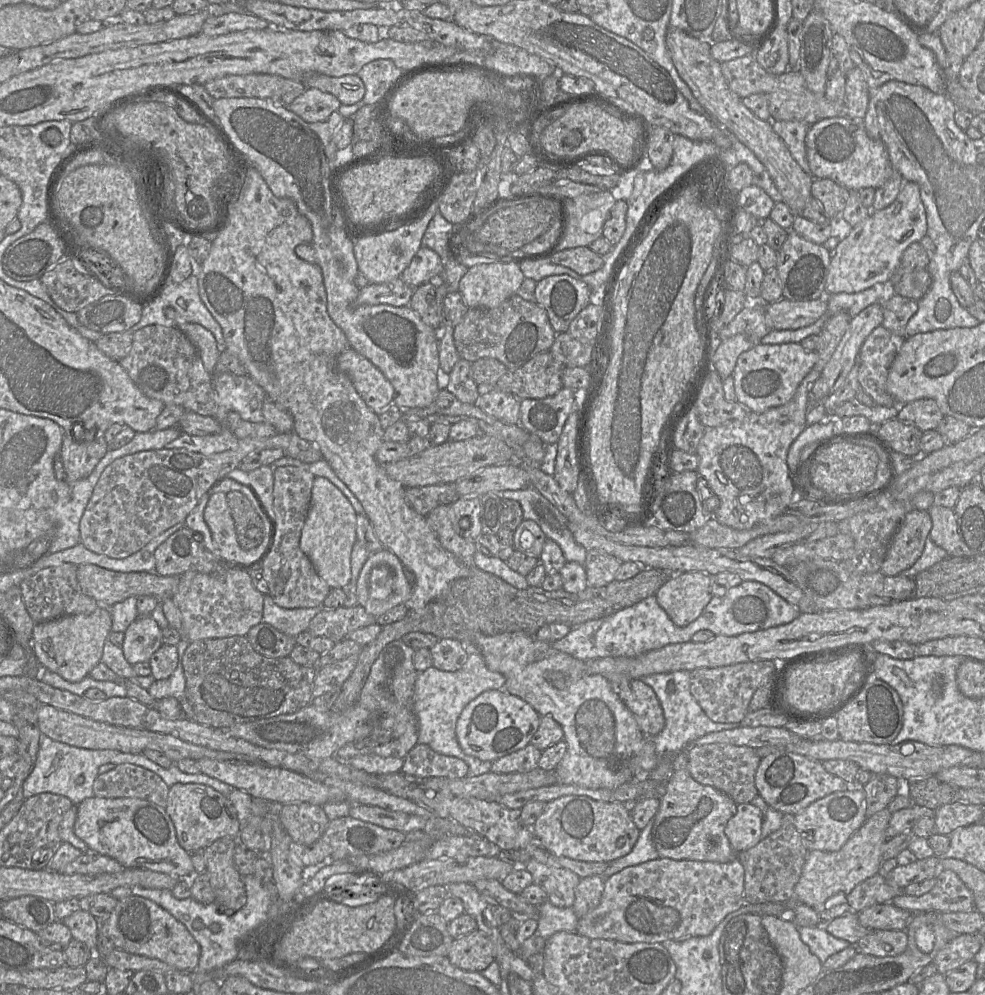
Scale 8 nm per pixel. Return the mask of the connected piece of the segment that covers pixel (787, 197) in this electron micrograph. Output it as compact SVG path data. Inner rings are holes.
M668 27L666 45L680 77L691 89L694 97L707 111L710 118L722 124L737 139L748 147L767 169L774 184L794 216L802 211L812 198L811 187L814 178L806 173L793 158L787 145L773 130L771 121L756 117L743 103L742 98L728 86L721 70L721 63L711 54L710 41L701 41L685 31Z

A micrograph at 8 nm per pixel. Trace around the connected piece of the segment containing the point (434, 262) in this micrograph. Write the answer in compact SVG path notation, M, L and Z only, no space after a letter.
M422 246L400 277L405 283L417 288L429 282L442 271L441 257L434 250Z

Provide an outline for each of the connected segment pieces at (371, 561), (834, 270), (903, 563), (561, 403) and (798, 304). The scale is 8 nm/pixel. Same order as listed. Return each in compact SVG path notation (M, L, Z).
M383 548L371 553L363 565L357 580L355 593L358 605L360 605L366 613L376 618L395 606L404 604L410 597L411 584L399 558L391 551Z
M905 181L896 199L886 208L870 211L870 215L855 227L847 231L846 236L832 252L826 277L827 294L858 293L873 287L877 283L886 283L900 265L905 249L914 242L920 242L927 233L927 219L917 183Z
M928 511L908 512L890 541L881 573L885 577L897 576L911 568L921 557L931 528L932 520Z
M563 387L553 396L542 399L523 399L520 401L519 425L532 435L536 435L544 444L556 444L569 415L578 410L575 391Z
M781 298L765 305L765 321L774 330L796 330L814 324L827 309L826 299L791 301Z

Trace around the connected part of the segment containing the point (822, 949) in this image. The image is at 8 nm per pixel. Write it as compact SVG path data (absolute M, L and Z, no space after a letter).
M824 925L798 927L798 932L802 942L809 947L812 954L821 963L824 963L831 955L844 950L850 945L846 940L836 938L828 933Z

